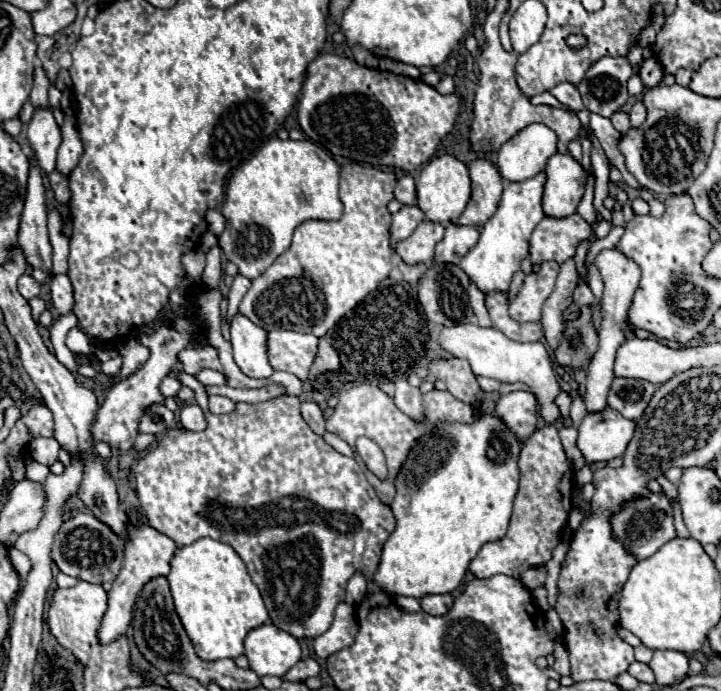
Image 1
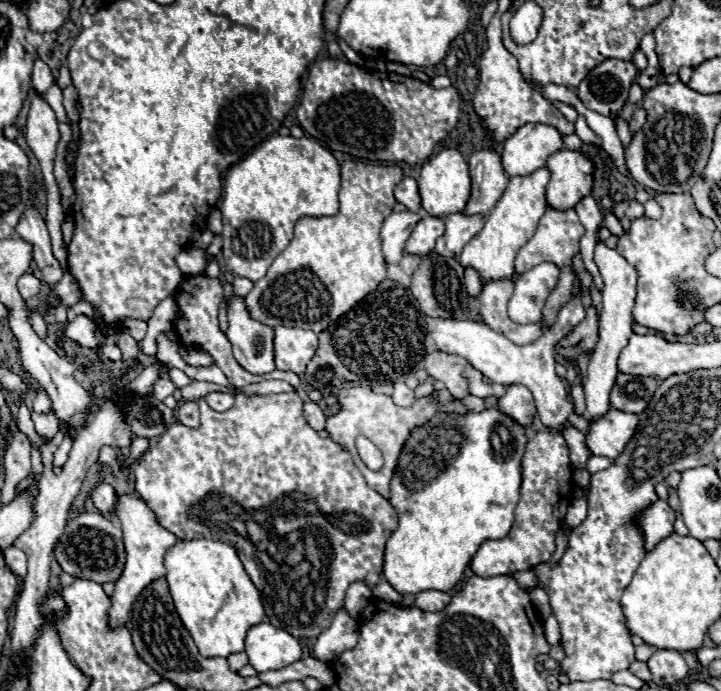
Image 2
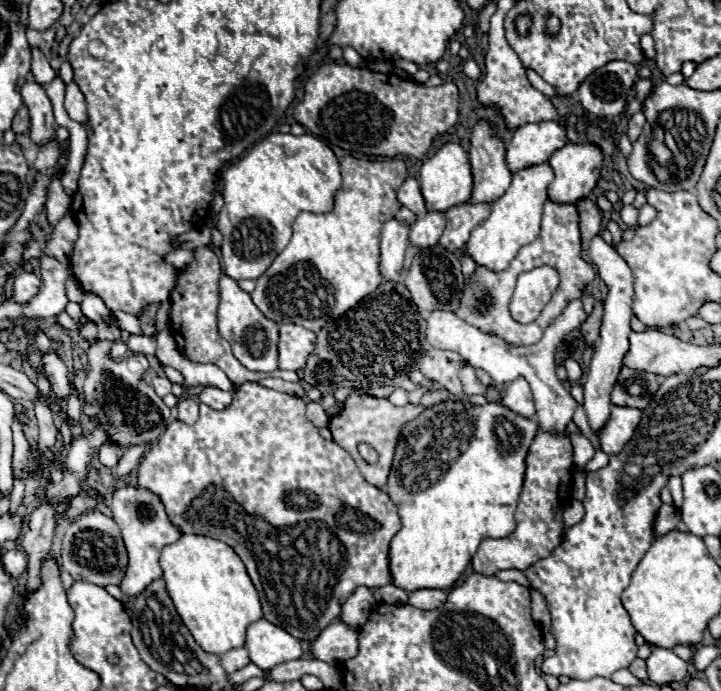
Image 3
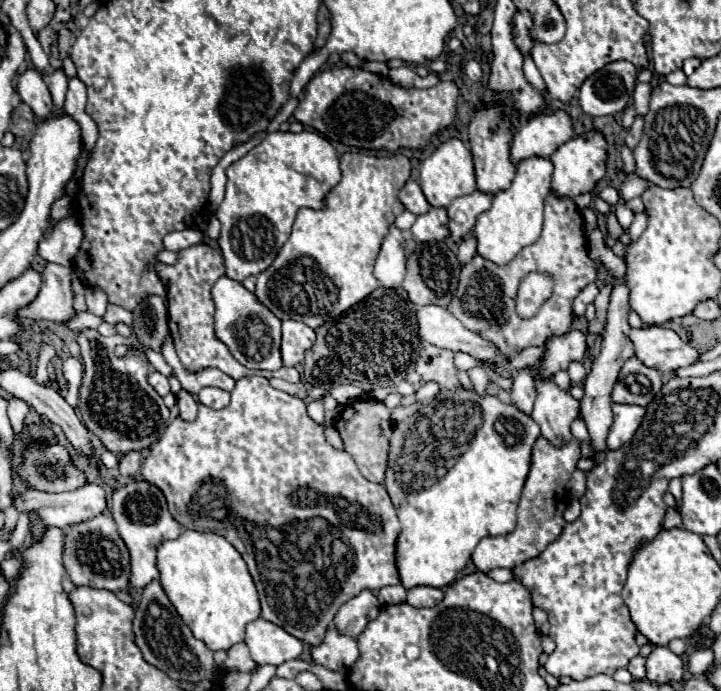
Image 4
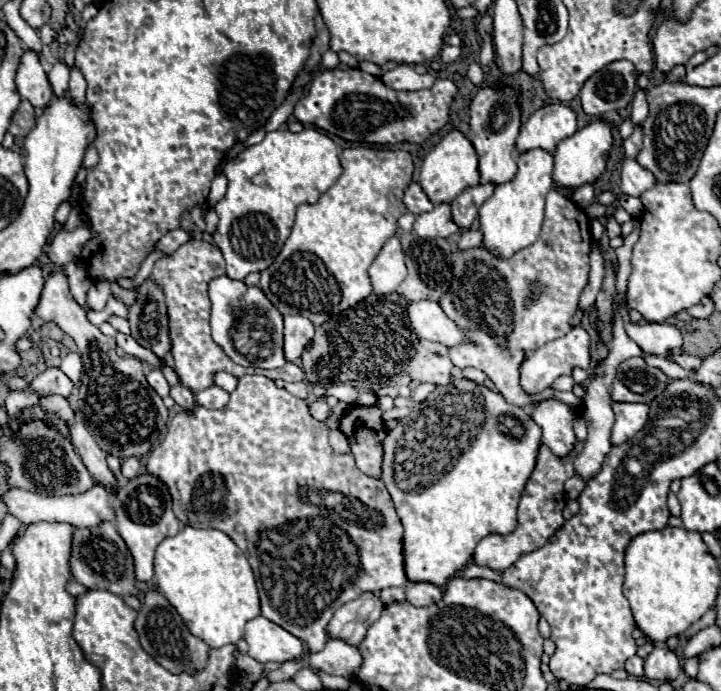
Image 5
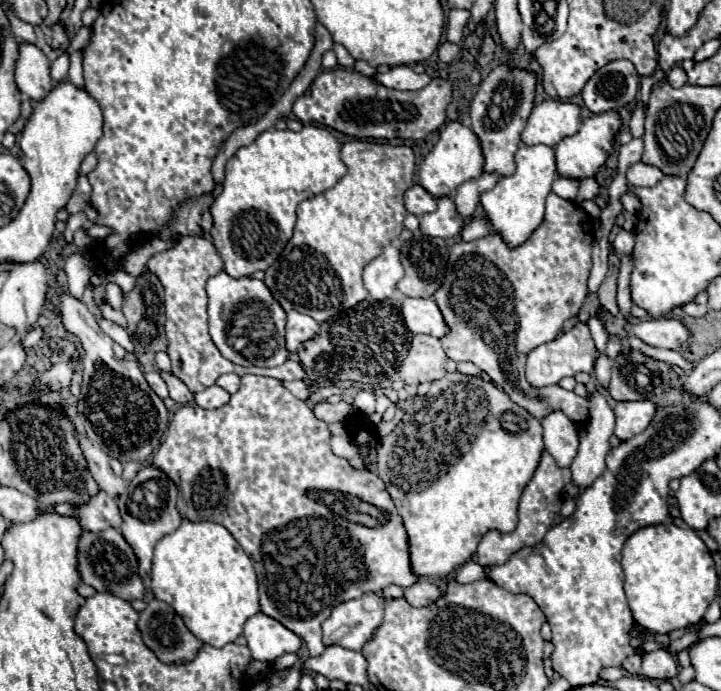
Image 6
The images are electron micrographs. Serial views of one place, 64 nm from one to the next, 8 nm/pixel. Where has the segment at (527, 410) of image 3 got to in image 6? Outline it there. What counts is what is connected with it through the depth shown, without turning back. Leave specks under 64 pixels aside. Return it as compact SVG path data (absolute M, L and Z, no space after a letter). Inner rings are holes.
M580 322L574 328L570 328L568 332L564 332L562 336L558 336L556 340L552 340L548 344L542 344L542 346L534 348L528 354L528 360L526 360L526 380L534 388L550 386L550 384L556 384L564 376L574 376L578 372L592 372L596 358L598 358L598 352L596 352L594 340L590 336L590 330L588 330L586 324Z

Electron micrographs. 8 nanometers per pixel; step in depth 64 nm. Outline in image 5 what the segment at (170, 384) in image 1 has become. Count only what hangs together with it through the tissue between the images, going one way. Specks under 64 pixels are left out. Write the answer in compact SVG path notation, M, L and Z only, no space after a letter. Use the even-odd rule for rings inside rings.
M154 368L154 370L150 370L148 374L146 374L146 380L148 380L148 384L162 396L162 398L166 398L168 396L168 392L170 392L170 386L168 386L168 382L166 382L166 378L164 378L164 374L162 374L162 370L158 370L158 368Z

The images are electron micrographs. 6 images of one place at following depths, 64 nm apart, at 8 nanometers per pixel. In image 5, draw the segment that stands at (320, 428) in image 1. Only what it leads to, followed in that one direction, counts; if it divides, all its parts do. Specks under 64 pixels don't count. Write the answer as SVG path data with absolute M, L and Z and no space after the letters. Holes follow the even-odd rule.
M318 398L318 400L314 400L314 402L310 404L310 414L312 414L316 420L324 422L324 420L328 418L328 414L330 414L330 408L328 408L326 400L324 400L324 398Z

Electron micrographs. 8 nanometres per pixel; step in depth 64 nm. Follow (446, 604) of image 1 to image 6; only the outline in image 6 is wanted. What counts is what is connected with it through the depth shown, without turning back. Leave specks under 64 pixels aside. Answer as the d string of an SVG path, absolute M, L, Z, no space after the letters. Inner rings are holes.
M422 578L416 584L412 584L410 588L404 588L404 598L412 606L422 608L422 606L428 606L428 604L436 602L440 598L440 590L438 590L438 586L434 582Z

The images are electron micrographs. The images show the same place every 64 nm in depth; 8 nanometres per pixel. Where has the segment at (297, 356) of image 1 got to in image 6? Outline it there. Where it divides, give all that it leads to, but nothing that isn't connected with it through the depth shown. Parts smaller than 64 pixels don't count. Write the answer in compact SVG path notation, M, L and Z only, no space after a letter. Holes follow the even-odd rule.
M288 312L288 322L286 322L286 348L290 354L298 352L298 346L306 340L310 340L320 324L312 320L310 316L304 316L300 312Z

